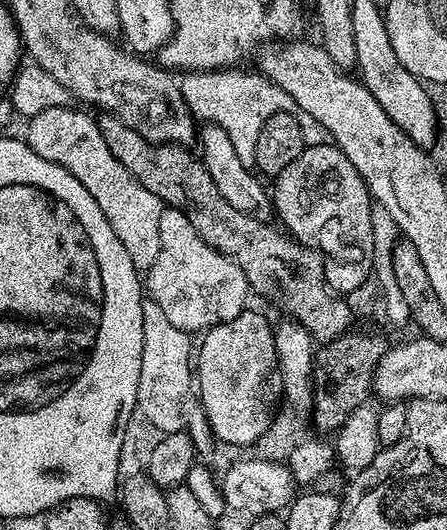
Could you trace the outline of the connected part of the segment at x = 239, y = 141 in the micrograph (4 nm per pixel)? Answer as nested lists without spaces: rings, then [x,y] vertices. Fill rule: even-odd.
[[[240,67],[220,68],[214,72],[187,72],[180,77],[181,93],[187,102],[189,111],[198,121],[217,124],[227,132],[227,138],[235,146],[235,158],[245,168],[256,169],[255,146],[259,143],[259,130],[263,130],[263,122],[276,112],[291,112],[295,122],[305,135],[306,145],[330,143],[329,131],[323,122],[315,122],[307,110],[297,106],[295,98],[287,94],[279,86],[275,86],[265,76],[256,71],[240,72]]]

